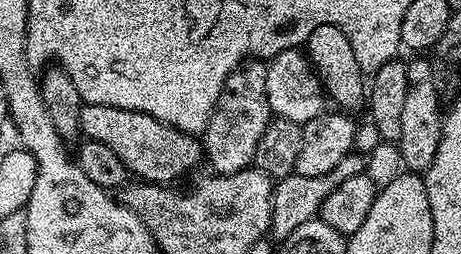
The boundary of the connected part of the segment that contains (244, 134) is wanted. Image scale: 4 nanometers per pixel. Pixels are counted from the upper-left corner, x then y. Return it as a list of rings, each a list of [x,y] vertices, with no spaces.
[[[248,62],[226,78],[222,94],[208,120],[208,144],[206,140],[202,148],[206,164],[212,167],[211,171],[217,176],[234,174],[253,167],[258,138],[262,138],[269,120],[274,116],[266,94],[267,73],[267,63]]]

